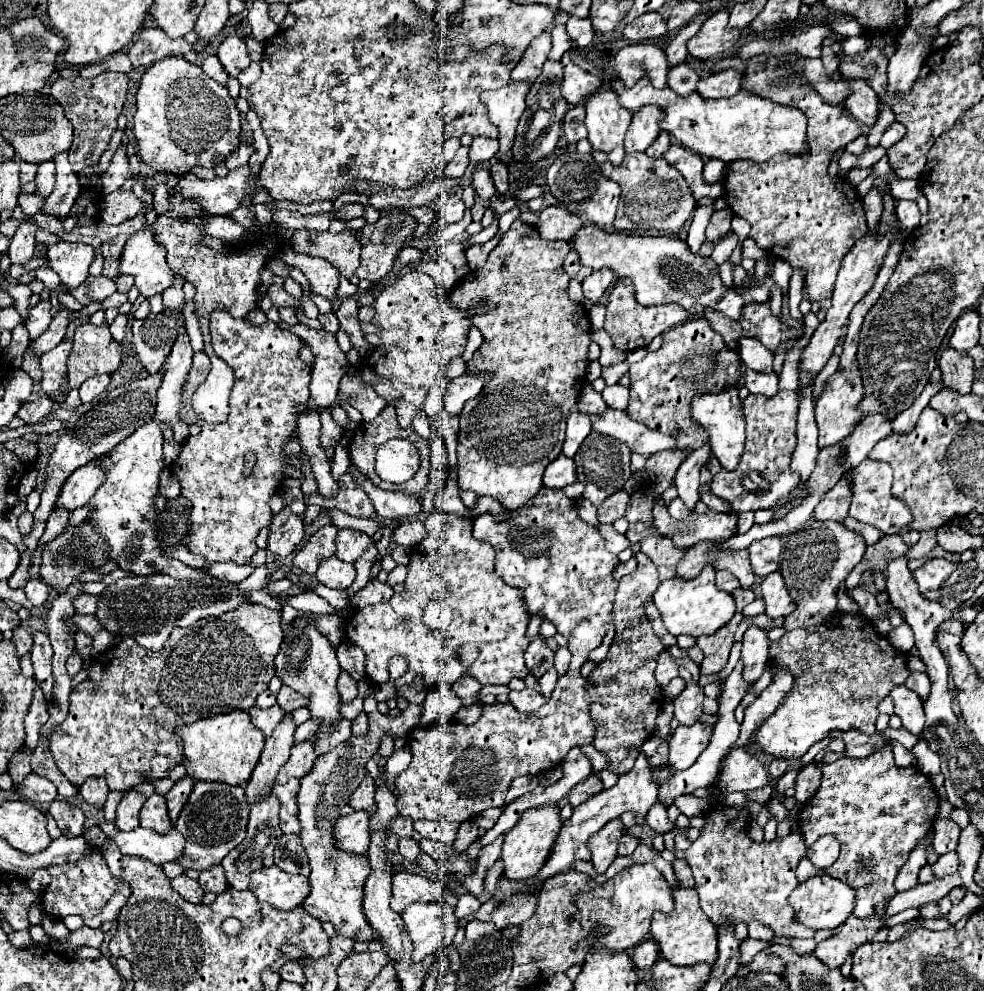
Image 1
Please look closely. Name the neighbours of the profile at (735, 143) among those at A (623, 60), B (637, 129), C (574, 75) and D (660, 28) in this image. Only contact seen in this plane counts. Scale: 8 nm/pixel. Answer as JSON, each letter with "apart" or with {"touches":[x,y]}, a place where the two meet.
{"A":{"touches":[637,81]},"B":{"touches":[658,108]},"C":{"touches":[583,69]},"D":"apart"}

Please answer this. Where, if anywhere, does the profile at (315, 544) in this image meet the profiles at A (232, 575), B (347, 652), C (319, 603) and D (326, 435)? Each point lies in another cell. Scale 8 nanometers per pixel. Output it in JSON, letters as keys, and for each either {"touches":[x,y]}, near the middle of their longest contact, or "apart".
{"A":"apart","B":"apart","C":"apart","D":"apart"}

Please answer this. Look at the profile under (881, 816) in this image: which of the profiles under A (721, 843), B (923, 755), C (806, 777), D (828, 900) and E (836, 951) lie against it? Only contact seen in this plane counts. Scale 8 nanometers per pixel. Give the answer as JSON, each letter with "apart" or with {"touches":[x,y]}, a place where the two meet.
{"A":{"touches":[802,837]},"B":{"touches":[922,771]},"C":{"touches":[818,786]},"D":{"touches":[845,883]},"E":{"touches":[867,916]}}

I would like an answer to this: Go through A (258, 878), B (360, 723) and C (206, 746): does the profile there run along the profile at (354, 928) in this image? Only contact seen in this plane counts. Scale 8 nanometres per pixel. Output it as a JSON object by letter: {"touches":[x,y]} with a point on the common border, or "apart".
{"A":{"touches":[310,890]},"B":{"touches":[367,723]},"C":"apart"}

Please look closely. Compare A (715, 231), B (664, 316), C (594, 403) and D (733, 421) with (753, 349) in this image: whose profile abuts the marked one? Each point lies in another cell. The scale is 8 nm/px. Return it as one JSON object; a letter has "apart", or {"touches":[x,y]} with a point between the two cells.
{"A":"apart","B":"apart","C":"apart","D":"apart"}

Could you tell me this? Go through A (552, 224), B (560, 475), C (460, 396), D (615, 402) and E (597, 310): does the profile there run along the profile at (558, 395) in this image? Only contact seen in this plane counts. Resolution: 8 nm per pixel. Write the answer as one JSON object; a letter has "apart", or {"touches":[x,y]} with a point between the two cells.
{"A":{"touches":[549,239]},"B":{"touches":[548,466]},"C":{"touches":[481,388]},"D":"apart","E":{"touches":[589,321]}}

